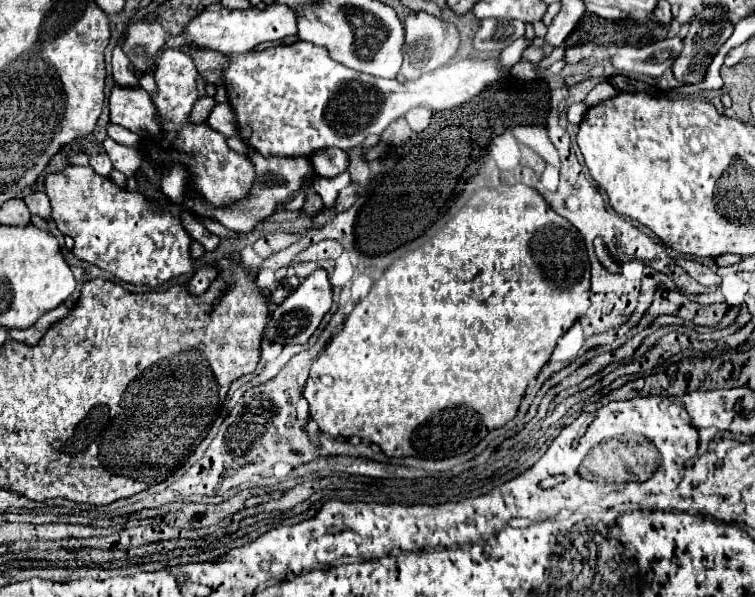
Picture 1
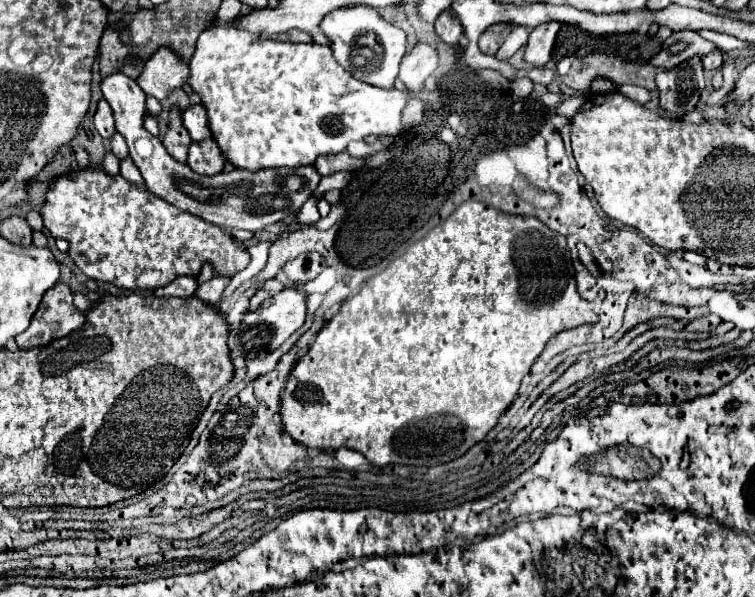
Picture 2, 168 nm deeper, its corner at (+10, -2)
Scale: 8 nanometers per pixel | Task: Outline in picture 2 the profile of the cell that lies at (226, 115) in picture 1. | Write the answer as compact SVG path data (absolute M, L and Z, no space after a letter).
M194 104L194 106L190 106L184 112L184 128L188 130L192 140L206 140L206 138L210 138L208 122L206 122L206 110L200 108L200 104Z

